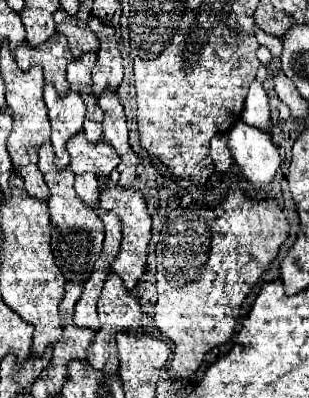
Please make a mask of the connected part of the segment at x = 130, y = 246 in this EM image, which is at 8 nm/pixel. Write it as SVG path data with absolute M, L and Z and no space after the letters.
M101 179L99 185L99 207L105 211L113 211L121 223L123 223L123 241L121 241L121 251L117 255L117 259L111 265L111 273L119 275L123 279L125 289L131 293L133 287L137 285L139 277L143 275L143 269L147 265L147 245L151 241L151 217L147 213L145 207L145 199L139 191L127 189L127 187L119 187L109 183L107 179Z

